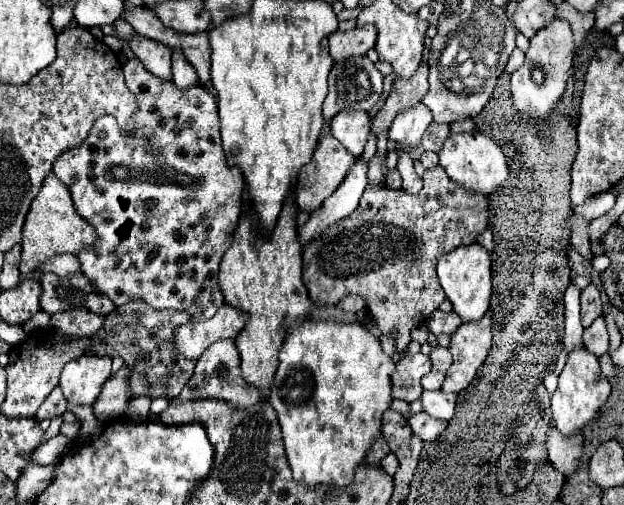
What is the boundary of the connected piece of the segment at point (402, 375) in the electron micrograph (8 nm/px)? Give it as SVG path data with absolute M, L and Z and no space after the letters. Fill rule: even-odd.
M422 352L404 354L398 360L396 372L392 376L392 384L394 384L392 396L406 400L406 402L414 402L422 394L420 378L428 372L430 372L430 358L428 356L424 356Z

